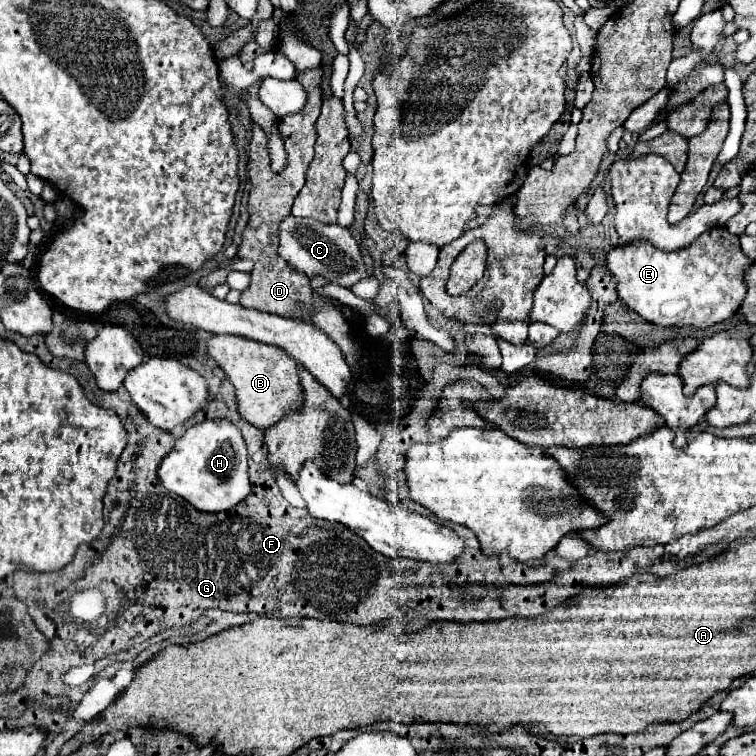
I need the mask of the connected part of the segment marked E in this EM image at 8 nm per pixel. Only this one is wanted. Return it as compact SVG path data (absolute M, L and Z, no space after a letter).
M713 227L689 247L677 251L661 251L647 241L633 241L627 247L609 251L603 265L613 273L619 297L649 323L707 329L727 321L741 307L747 291L745 273L753 259L741 251L737 235L731 235L725 227Z

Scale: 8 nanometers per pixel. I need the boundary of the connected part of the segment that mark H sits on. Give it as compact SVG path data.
M213 419L193 425L177 439L173 451L159 465L159 483L183 497L203 513L223 513L239 505L251 493L247 473L247 447L241 431L227 419Z

